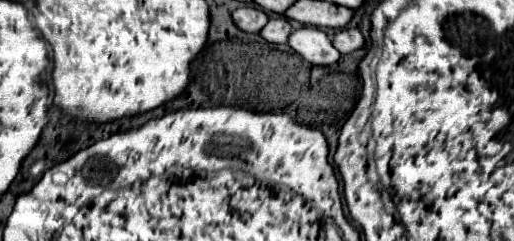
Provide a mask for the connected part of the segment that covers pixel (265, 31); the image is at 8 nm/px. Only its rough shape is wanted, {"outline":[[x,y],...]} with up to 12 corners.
{"outline":[[285,17],[271,19],[261,37],[269,43],[287,43],[291,25]]}

